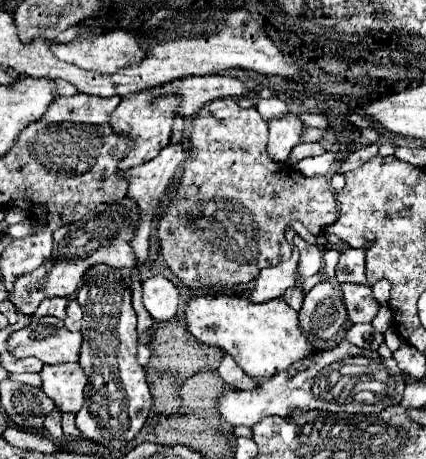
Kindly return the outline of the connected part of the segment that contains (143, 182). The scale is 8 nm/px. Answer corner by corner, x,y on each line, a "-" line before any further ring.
168,144
166,148
160,150
160,154
150,160
150,162
144,162
136,168
130,168
126,172
122,172
122,178
128,182
128,192
126,196
130,200
136,202
138,206
138,212
140,212
140,222
136,226
136,232
134,232
134,238
130,240
130,246
136,254
136,260
138,260
138,268
140,264
144,264
146,256
148,256
148,242
150,242
150,230
152,230
152,220
156,218
158,214
158,206
160,206
160,198
164,198
164,194
168,192
168,188
172,186
174,182
174,176
178,172
178,168
182,166
182,162
186,160
186,150
182,148
182,144

